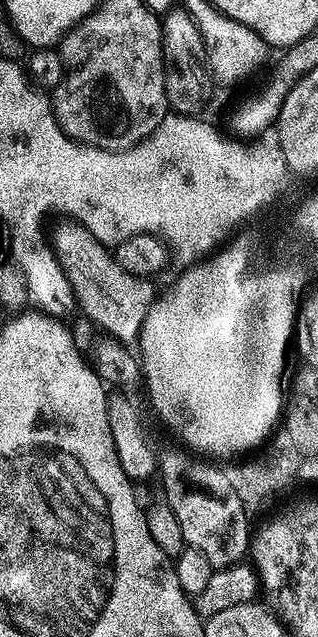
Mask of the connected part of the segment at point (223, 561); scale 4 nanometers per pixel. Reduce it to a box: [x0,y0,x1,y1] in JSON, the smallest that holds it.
[157,446,252,570]

